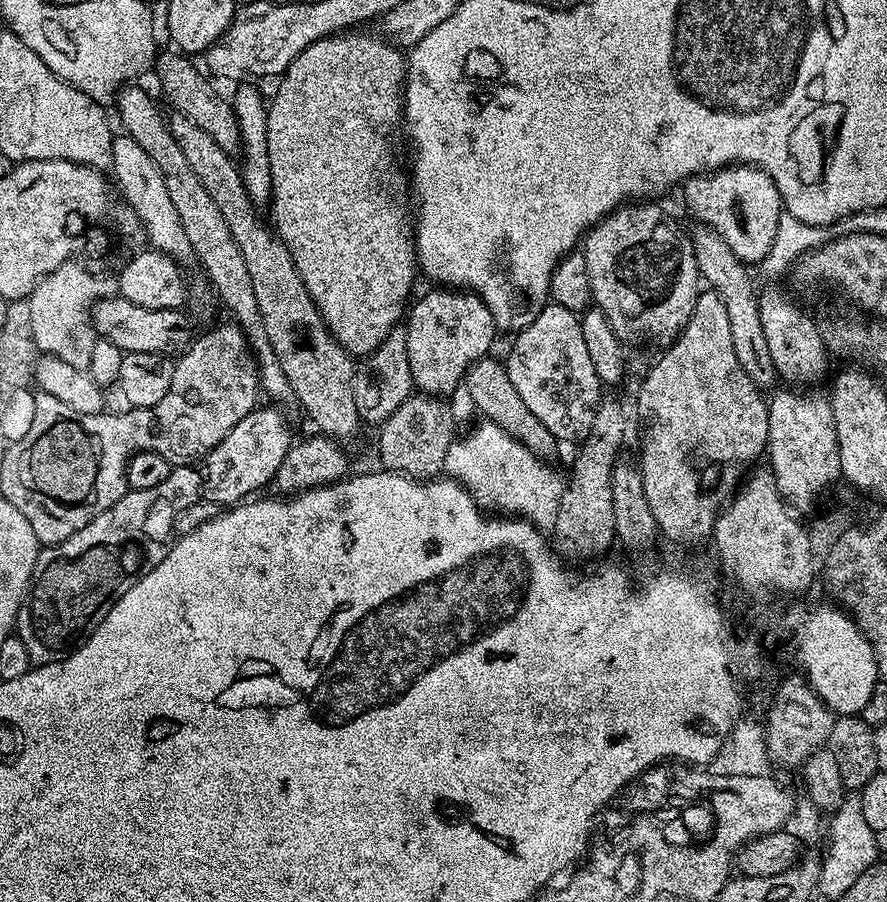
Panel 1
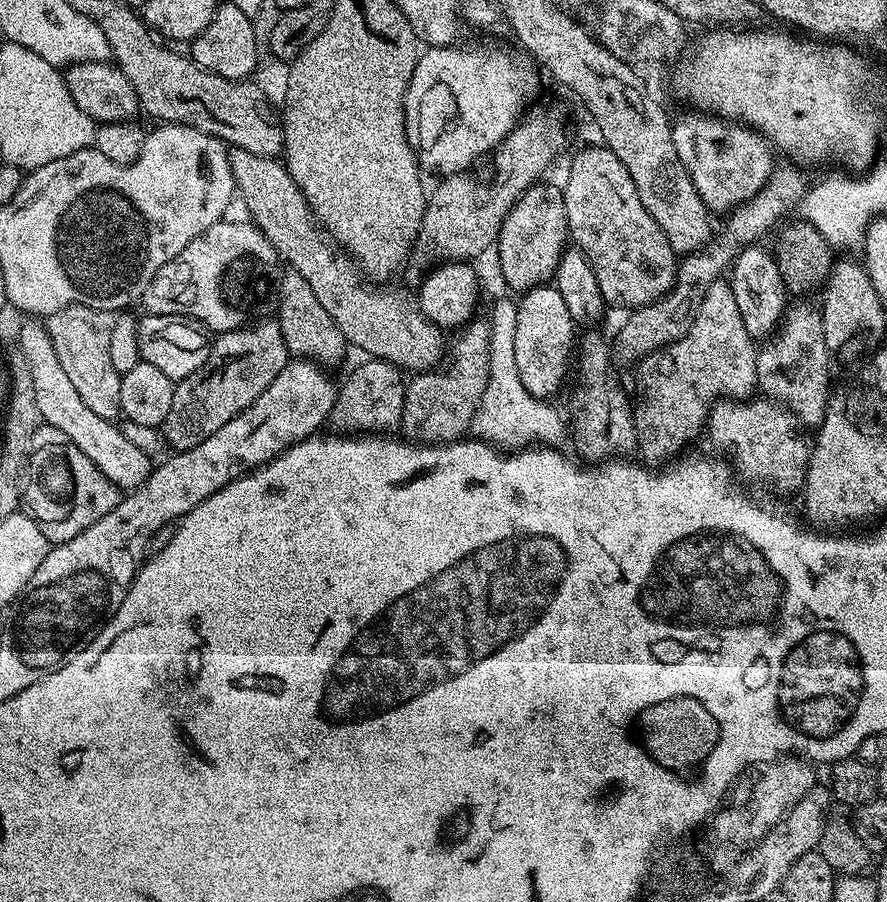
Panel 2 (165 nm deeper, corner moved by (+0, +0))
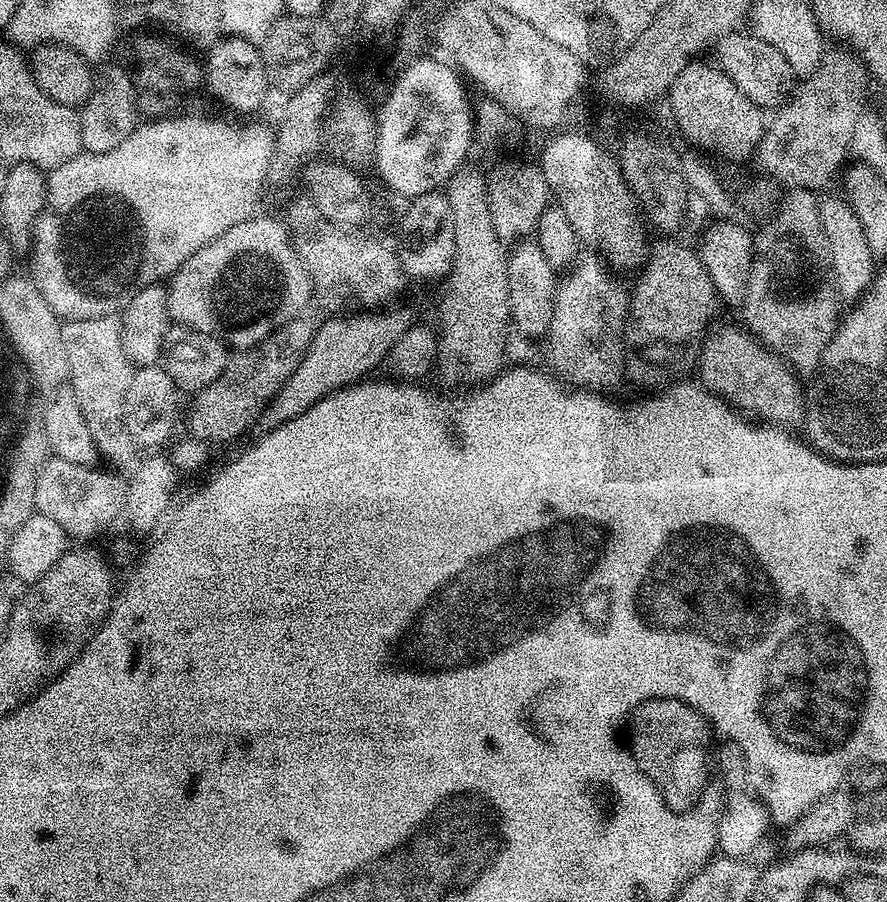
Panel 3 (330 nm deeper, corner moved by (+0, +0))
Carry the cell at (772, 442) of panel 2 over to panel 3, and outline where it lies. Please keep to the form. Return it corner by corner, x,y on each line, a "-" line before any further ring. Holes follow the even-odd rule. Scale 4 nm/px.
724,324
713,327
705,335
698,353
698,369
700,368
699,379
703,387
720,397
721,400
732,405
739,410
745,417
760,418
756,416
796,416
803,417
806,407
806,392
800,384
801,377
792,371
789,365
785,364
779,356
770,348
765,348
747,327
740,326
735,328
732,324

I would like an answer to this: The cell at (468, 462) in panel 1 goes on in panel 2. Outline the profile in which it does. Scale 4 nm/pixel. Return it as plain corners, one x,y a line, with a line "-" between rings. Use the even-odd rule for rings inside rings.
496,300
492,313
486,316
490,330
490,368
486,388
476,407
470,429
479,438
501,450
523,450
532,445
560,446
566,440
566,420
559,416
548,400
539,400
518,378
518,365
514,358
514,333
518,327
517,301

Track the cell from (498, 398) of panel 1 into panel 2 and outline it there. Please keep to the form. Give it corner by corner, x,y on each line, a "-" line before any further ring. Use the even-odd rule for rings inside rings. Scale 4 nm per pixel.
233,147
228,153
228,162
236,183
238,200
244,203
245,210
252,215
249,216
251,223
272,243
272,249
276,251
279,259
284,259
291,271
297,272
309,283
315,297
321,302
326,313
330,314
330,318
353,349
361,348
369,357
389,360
391,364
404,370
409,368
409,373
412,374
430,372
441,367
440,359
446,356
445,333
430,323
419,307
413,301
411,304
402,293
391,292
388,286
373,286
366,282
355,263
343,251
337,250
333,241
318,227
306,198
300,193
279,159
250,154
250,150

